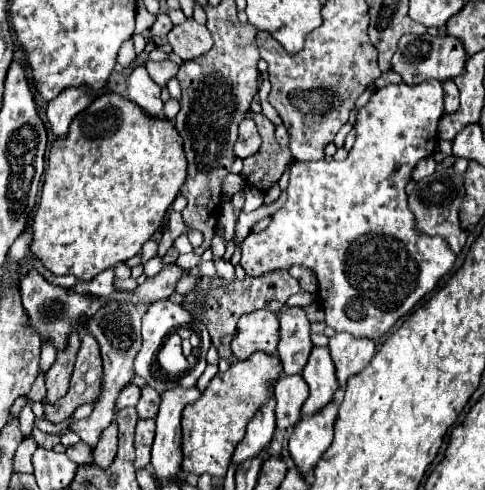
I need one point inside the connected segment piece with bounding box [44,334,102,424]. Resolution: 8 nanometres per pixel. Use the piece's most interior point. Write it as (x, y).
(87, 377)

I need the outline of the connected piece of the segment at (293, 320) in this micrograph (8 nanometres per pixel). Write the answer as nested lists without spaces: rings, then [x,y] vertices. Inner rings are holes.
[[[284,308],[280,312],[280,342],[278,358],[282,362],[284,374],[300,374],[306,366],[308,354],[312,350],[310,342],[310,322],[302,308]]]

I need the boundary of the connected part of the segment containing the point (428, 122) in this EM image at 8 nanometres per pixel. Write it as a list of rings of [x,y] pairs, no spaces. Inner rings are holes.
[[[436,80],[416,86],[384,86],[372,94],[364,108],[358,110],[354,124],[356,144],[346,160],[294,160],[286,190],[288,200],[272,216],[272,222],[264,232],[248,234],[240,244],[240,266],[244,272],[256,278],[274,270],[288,270],[292,264],[304,264],[318,278],[318,298],[326,314],[326,326],[336,332],[348,332],[356,338],[384,338],[402,316],[436,288],[438,280],[452,270],[456,260],[448,246],[444,246],[442,238],[424,238],[424,234],[412,230],[412,212],[408,210],[408,198],[404,192],[412,168],[436,148],[438,120],[444,114],[442,96],[442,84]]]

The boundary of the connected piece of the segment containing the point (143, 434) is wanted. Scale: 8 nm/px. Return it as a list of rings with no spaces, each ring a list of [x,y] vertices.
[[[140,420],[136,426],[136,468],[146,468],[150,464],[150,450],[154,440],[154,420]]]

